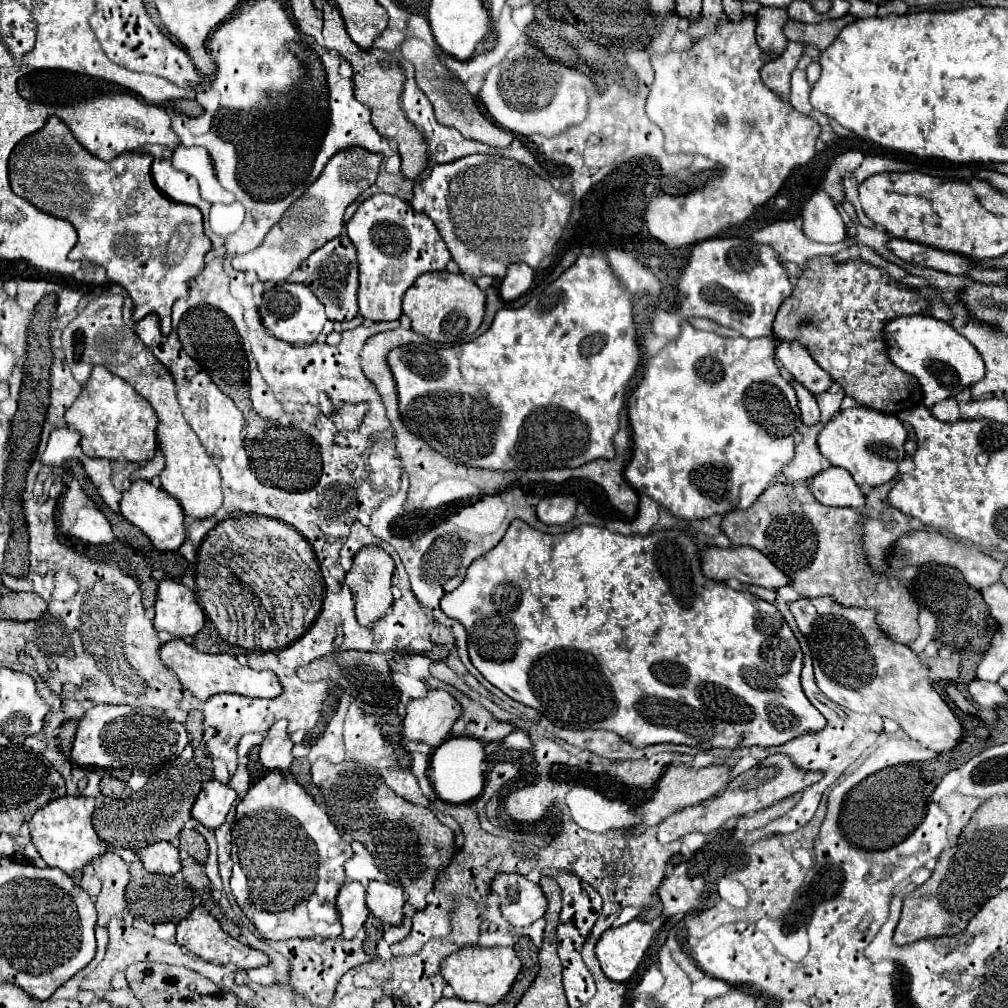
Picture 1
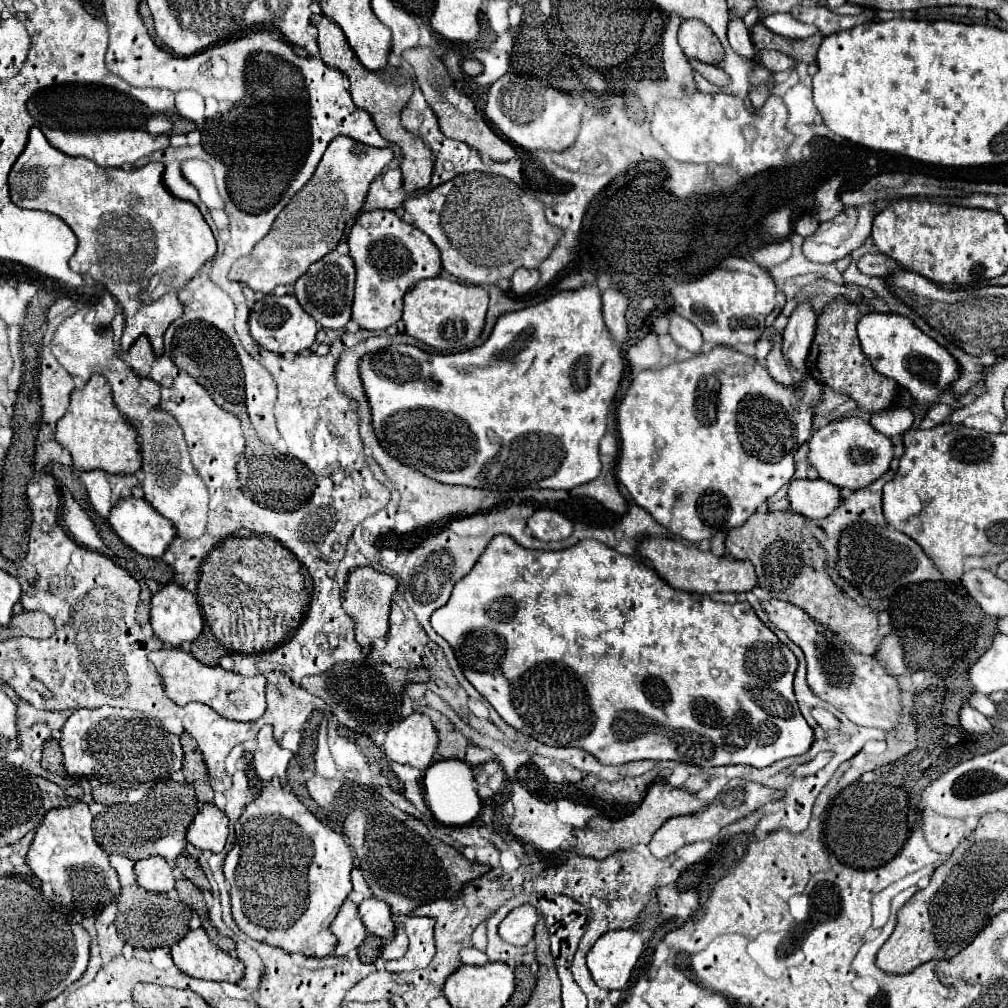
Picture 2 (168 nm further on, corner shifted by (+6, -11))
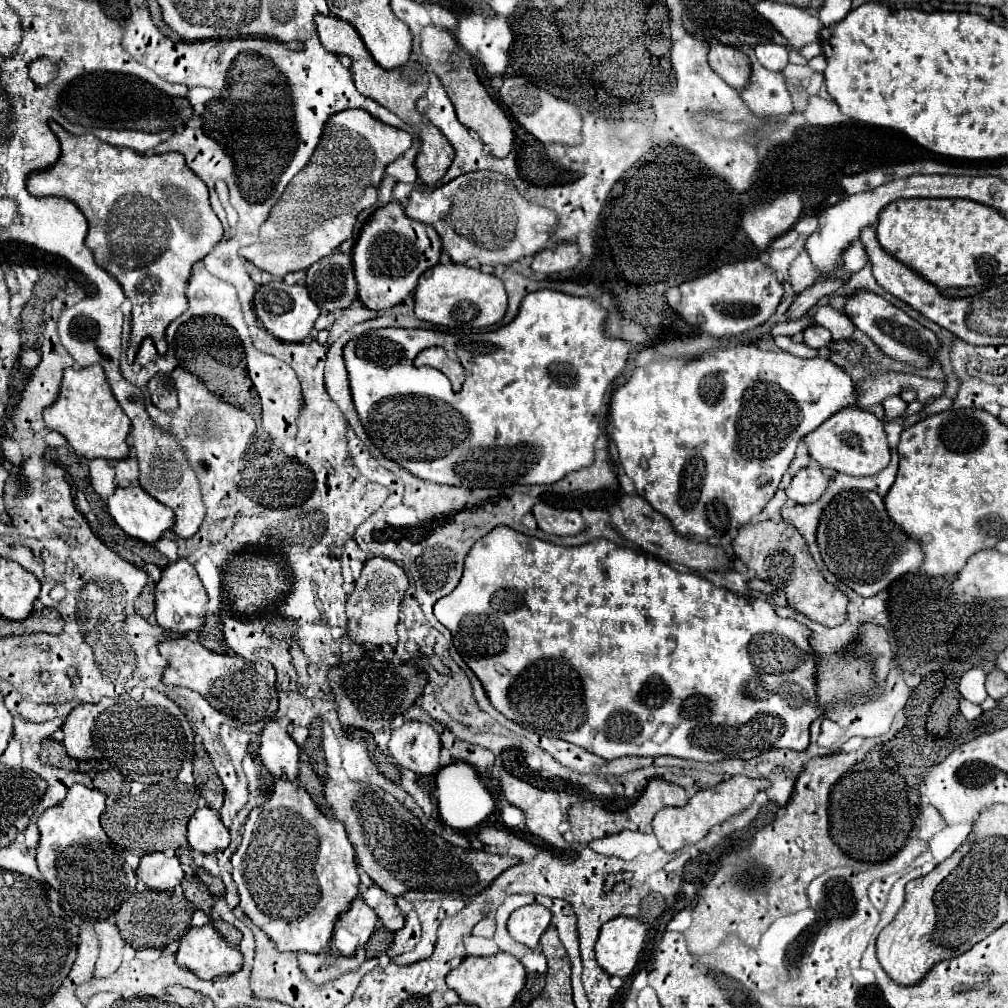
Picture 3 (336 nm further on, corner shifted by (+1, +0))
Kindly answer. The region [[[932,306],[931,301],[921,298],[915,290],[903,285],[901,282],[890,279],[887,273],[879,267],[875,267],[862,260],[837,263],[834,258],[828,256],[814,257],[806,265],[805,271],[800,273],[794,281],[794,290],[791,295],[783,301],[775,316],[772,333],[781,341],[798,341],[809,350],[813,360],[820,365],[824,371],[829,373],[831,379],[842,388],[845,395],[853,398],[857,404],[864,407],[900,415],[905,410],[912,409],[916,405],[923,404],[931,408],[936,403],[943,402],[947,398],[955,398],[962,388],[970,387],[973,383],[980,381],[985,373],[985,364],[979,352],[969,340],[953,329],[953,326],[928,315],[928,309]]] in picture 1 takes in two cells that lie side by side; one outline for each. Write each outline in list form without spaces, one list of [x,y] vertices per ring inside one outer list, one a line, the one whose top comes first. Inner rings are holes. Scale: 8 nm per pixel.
[[[828,256],[814,257],[794,281],[794,290],[783,301],[775,316],[772,333],[781,341],[798,341],[809,350],[813,360],[842,388],[845,395],[864,407],[900,415],[922,404],[919,382],[910,373],[896,367],[888,359],[883,327],[886,321],[901,315],[927,314],[931,301],[921,298],[915,290],[890,279],[887,273],[862,260],[837,263]]]
[[[928,314],[901,315],[886,321],[883,327],[888,359],[919,382],[922,404],[931,408],[947,398],[955,398],[962,388],[980,381],[985,364],[969,340],[947,324]]]

